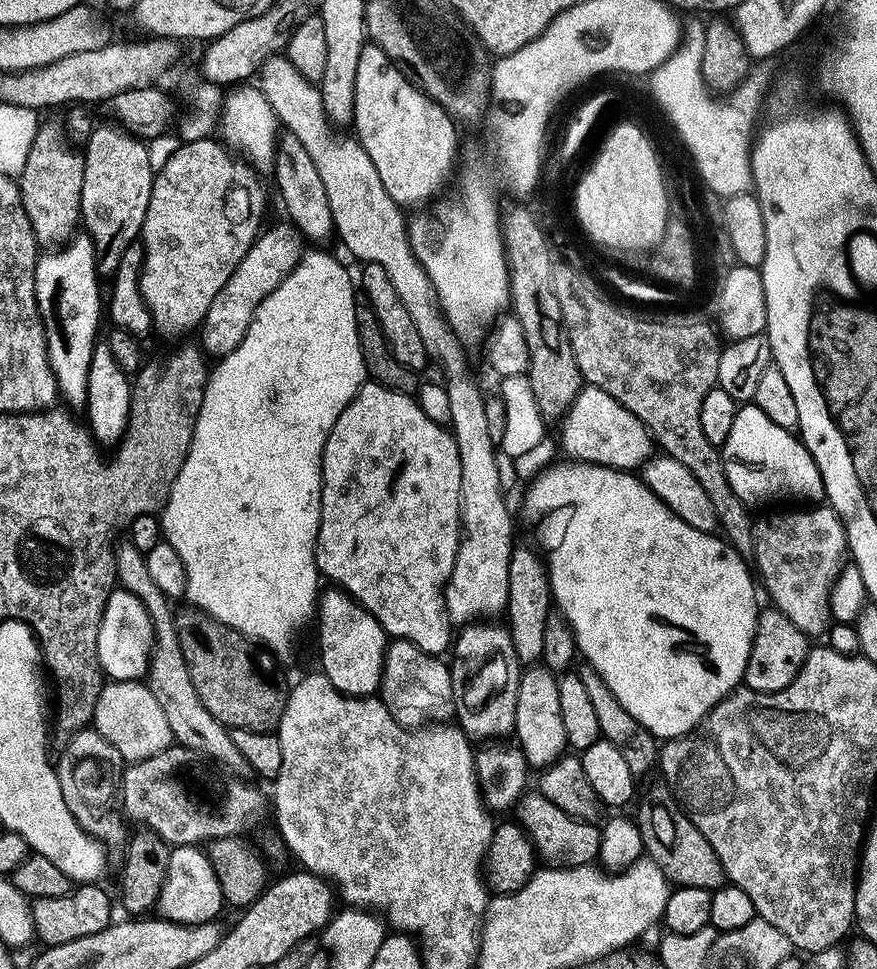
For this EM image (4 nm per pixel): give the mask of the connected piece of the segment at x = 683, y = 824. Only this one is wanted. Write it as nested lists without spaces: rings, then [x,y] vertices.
[[[658,780],[641,787],[636,803],[638,814],[634,821],[641,834],[643,849],[647,857],[660,868],[669,883],[677,887],[703,888],[714,892],[726,882],[724,868],[709,840],[694,826],[691,817],[676,801],[675,793],[667,781]]]

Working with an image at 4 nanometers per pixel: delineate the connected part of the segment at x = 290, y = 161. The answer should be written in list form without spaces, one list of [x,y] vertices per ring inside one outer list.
[[[288,132],[279,137],[272,172],[274,177],[276,176],[276,184],[286,212],[293,222],[291,225],[293,227],[298,226],[297,231],[300,234],[302,232],[314,242],[322,242],[330,236],[332,238],[335,233],[335,226],[326,188],[324,188],[322,178],[318,175],[318,170],[310,159],[308,151],[304,149],[304,145],[298,141],[298,138],[294,138],[292,133]]]

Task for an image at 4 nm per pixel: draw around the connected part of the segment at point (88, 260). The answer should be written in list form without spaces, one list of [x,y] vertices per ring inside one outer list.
[[[76,234],[63,246],[45,252],[48,253],[45,256],[43,253],[36,261],[34,290],[36,291],[36,305],[40,311],[40,320],[44,323],[48,365],[52,368],[52,375],[55,377],[59,395],[65,396],[69,400],[67,403],[73,409],[83,409],[87,402],[88,370],[98,343],[96,334],[100,330],[100,316],[102,320],[102,292],[100,296],[100,280],[96,277],[96,268],[98,269],[96,251],[92,245],[92,239],[88,235]]]

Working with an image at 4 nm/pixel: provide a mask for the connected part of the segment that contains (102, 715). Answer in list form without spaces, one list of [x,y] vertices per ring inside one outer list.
[[[107,681],[97,700],[95,717],[97,718],[97,727],[102,729],[105,735],[110,736],[110,733],[116,731],[116,748],[127,763],[140,762],[163,752],[164,749],[168,749],[174,744],[176,738],[175,732],[170,730],[162,706],[158,704],[158,700],[154,698],[154,694],[148,686],[141,681]]]

